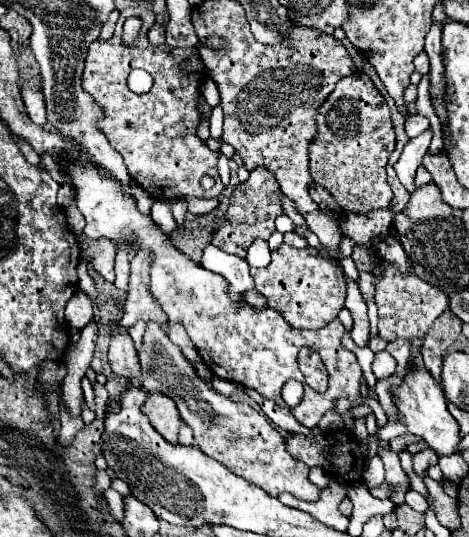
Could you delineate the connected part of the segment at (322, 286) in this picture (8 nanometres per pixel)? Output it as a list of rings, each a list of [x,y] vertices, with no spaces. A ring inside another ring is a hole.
[[[282,244],[280,250],[272,252],[272,262],[266,268],[252,268],[256,290],[266,296],[268,306],[278,310],[288,324],[294,328],[324,328],[344,308],[346,284],[342,270],[332,266],[326,258],[314,256],[308,250],[296,250]]]

